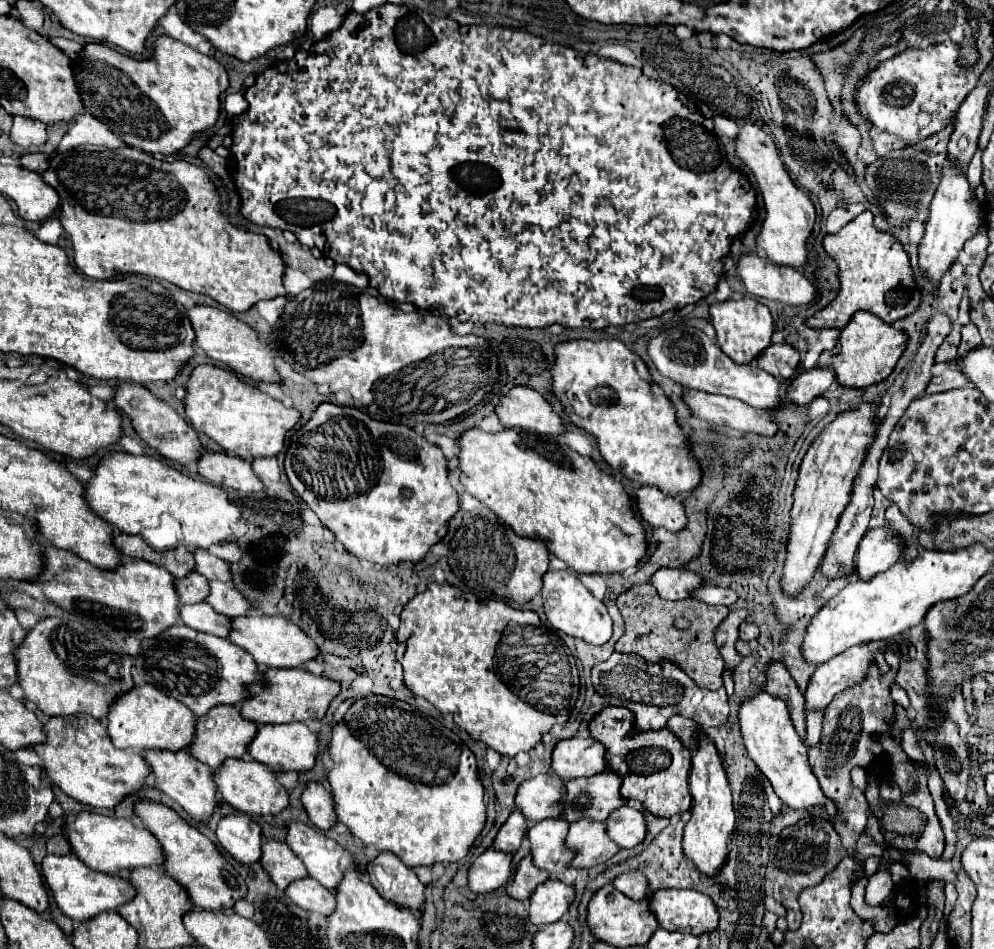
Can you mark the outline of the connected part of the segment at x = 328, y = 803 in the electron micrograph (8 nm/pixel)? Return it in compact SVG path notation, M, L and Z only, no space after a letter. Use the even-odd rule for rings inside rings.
M308 783L302 793L302 803L308 811L310 821L320 831L328 831L334 823L338 823L332 793L322 783Z

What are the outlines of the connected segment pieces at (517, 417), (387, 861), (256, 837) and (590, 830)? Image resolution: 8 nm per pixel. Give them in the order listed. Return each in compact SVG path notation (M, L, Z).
M514 387L496 407L496 415L508 429L530 429L542 435L562 435L566 431L560 415L546 397L530 387Z
M380 853L368 863L368 875L374 889L390 903L406 909L422 911L426 885L420 883L414 869L406 867L394 853Z
M228 815L218 823L216 837L220 845L240 863L252 865L262 855L262 829L248 815Z
M578 819L570 823L566 843L576 851L576 859L572 865L574 869L606 863L620 851L620 847L606 835L606 823L592 819Z

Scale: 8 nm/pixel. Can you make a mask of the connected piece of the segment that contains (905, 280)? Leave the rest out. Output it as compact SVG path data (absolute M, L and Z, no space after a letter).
M864 211L844 229L824 239L824 249L840 267L840 293L822 311L808 319L810 327L836 327L842 329L858 311L870 311L886 323L894 323L912 315L920 305L922 287L916 283L908 253L902 243L888 231L874 227L872 211Z

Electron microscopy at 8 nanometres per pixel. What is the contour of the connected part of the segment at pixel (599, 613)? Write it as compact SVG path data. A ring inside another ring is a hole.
M548 571L544 575L544 613L554 629L564 631L570 637L578 637L590 645L604 645L612 637L612 619L602 601L598 601L570 571Z

